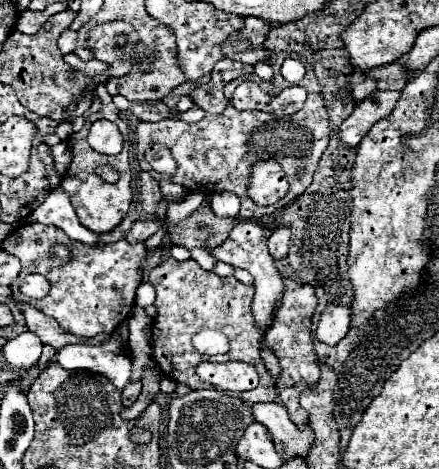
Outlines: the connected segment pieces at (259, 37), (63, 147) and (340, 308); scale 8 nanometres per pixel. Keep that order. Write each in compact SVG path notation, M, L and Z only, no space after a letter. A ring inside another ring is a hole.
M244 17L244 27L234 31L226 41L222 41L220 49L224 57L236 59L242 63L258 63L268 59L268 51L264 49L264 37L270 23L260 21L258 17Z
M65 141L49 147L49 152L54 159L55 168L61 176L65 175L72 161L72 153L68 148L69 146Z
M328 303L316 325L316 339L326 345L336 345L348 333L348 325L350 309L344 303Z

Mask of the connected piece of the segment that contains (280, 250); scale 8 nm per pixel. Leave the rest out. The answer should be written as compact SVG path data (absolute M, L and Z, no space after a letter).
M280 225L272 231L272 235L268 237L268 247L270 247L270 255L274 259L282 259L288 251L290 245L290 227L288 225Z

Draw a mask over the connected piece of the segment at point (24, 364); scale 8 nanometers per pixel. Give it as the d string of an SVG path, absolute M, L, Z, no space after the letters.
M30 331L20 333L2 347L4 361L8 363L12 373L24 373L34 365L38 365L40 353L42 353L42 341Z

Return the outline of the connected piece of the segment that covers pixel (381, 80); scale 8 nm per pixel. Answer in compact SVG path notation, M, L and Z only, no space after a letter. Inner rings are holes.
M394 63L368 69L366 77L372 77L374 81L378 81L378 89L396 89L396 91L400 91L408 81L408 75L404 75L404 69Z

